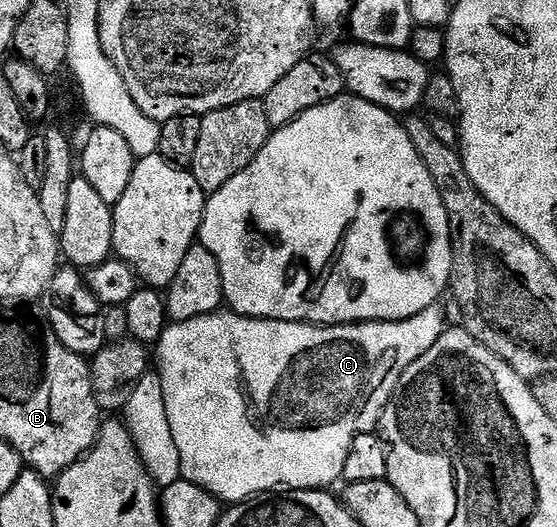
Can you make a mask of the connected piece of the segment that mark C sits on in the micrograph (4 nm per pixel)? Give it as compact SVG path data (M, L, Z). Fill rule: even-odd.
M441 303L428 306L428 310L420 310L407 320L384 320L365 324L301 324L300 322L284 322L283 320L261 320L251 316L241 316L229 310L219 310L212 314L204 314L200 318L179 320L167 323L164 334L156 345L156 371L164 390L165 409L168 412L169 425L176 440L177 453L180 454L181 479L192 482L204 490L211 492L220 502L227 505L250 502L259 494L270 494L282 490L287 484L290 490L326 490L330 484L342 480L344 461L348 458L348 450L352 448L352 438L365 432L374 432L379 427L382 412L386 403L398 390L400 374L420 358L442 337L448 327L446 316L442 313Z

